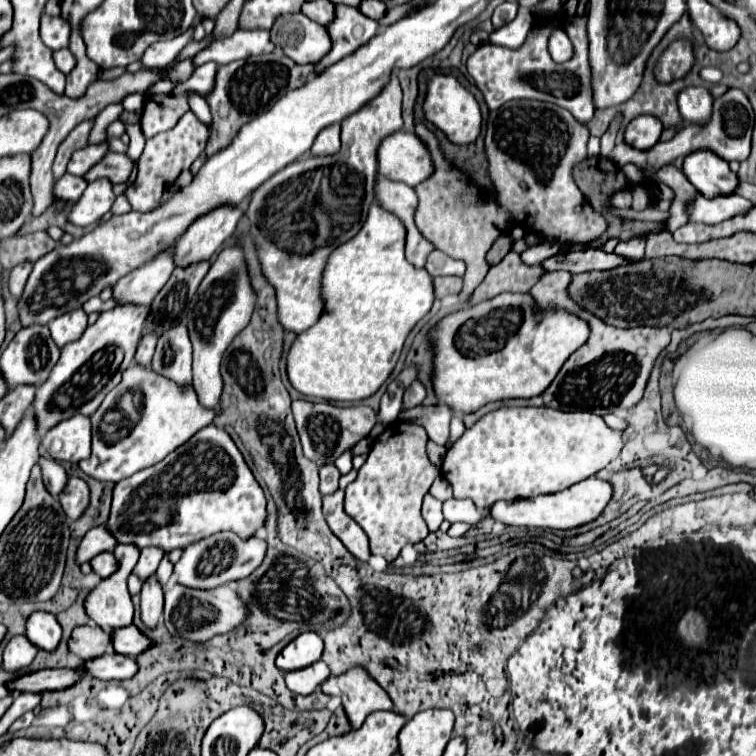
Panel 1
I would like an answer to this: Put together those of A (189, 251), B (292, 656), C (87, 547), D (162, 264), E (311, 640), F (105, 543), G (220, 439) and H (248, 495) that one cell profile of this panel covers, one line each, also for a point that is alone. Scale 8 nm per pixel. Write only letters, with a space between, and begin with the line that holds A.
A
B E
C F
D
G H

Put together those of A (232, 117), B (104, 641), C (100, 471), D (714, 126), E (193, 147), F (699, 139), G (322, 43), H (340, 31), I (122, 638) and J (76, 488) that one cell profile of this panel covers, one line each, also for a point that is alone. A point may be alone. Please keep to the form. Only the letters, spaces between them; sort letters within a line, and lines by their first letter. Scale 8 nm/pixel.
A
B
C
D F
E
G
H
I
J

